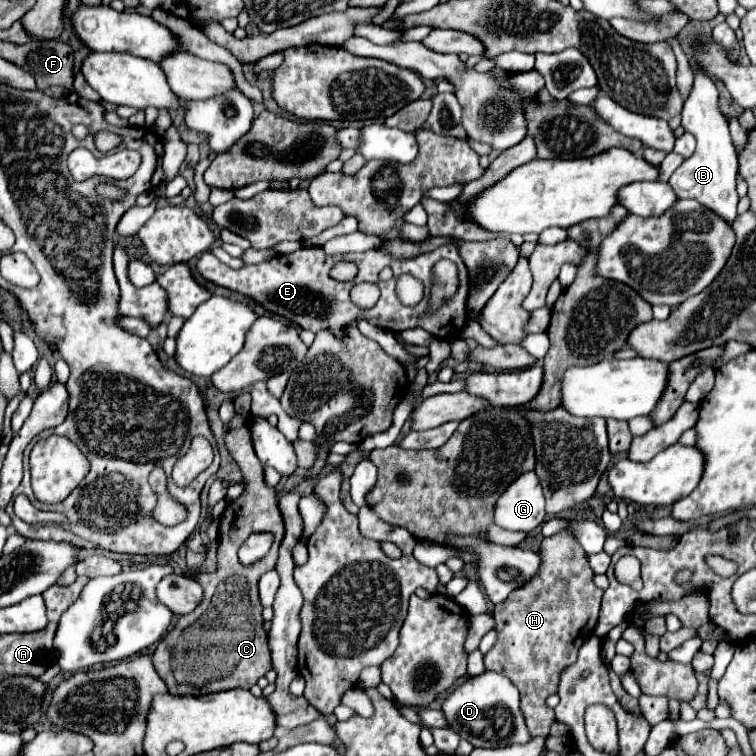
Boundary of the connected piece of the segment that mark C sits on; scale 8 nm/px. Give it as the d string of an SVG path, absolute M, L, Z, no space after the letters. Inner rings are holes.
M250 427L230 429L226 435L226 447L238 461L246 491L232 503L228 503L220 519L220 547L218 547L218 569L214 573L198 573L196 581L204 587L204 599L196 611L182 615L178 625L158 643L152 661L160 677L164 679L170 695L208 695L228 691L234 687L250 689L266 671L272 669L268 635L262 629L262 605L258 601L258 579L262 573L274 569L278 559L278 547L284 537L284 521L278 509L278 491L264 483L264 465L258 461L252 441ZM270 531L274 533L272 549L258 563L246 567L238 561L238 547L250 533Z

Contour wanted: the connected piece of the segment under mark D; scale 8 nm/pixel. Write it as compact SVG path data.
M484 671L482 675L464 681L460 687L452 691L452 695L444 701L442 707L452 731L456 731L462 739L470 741L474 747L510 747L510 745L526 745L532 741L526 723L522 719L520 709L520 693L500 673Z

